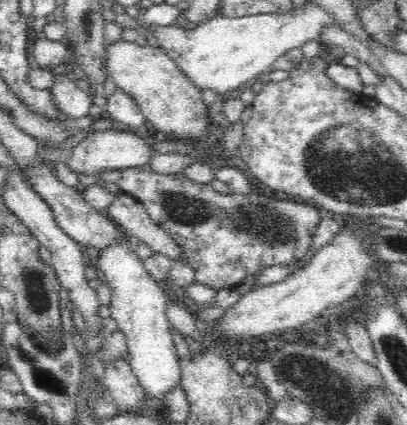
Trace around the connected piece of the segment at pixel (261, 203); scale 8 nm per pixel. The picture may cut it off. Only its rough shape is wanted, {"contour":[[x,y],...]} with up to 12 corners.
{"contour":[[149,165],[99,173],[235,289],[311,249],[321,210]]}

